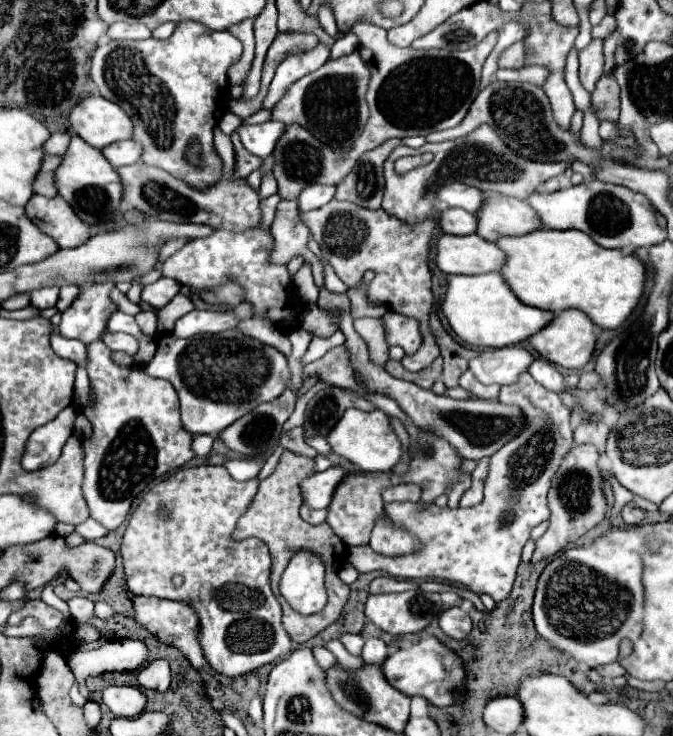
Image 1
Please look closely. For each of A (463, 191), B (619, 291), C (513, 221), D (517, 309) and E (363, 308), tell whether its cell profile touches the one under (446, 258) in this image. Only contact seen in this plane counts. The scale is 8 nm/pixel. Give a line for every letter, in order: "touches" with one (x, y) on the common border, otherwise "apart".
A: apart
B: touches (502, 253)
C: touches (484, 239)
D: touches (473, 274)
E: apart

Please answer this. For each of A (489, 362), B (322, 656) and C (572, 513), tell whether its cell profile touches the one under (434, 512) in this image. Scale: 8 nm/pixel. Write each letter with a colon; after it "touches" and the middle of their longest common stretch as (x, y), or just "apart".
A: touches (516, 382)
B: apart
C: touches (550, 482)

